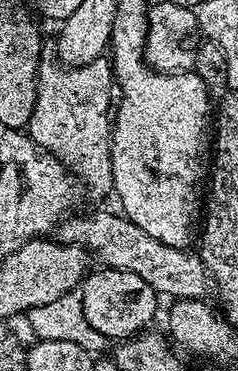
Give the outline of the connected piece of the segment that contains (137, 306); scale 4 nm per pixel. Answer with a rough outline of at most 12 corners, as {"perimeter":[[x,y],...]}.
{"perimeter":[[88,271],[84,312],[117,342],[146,329],[160,297],[137,274]]}

